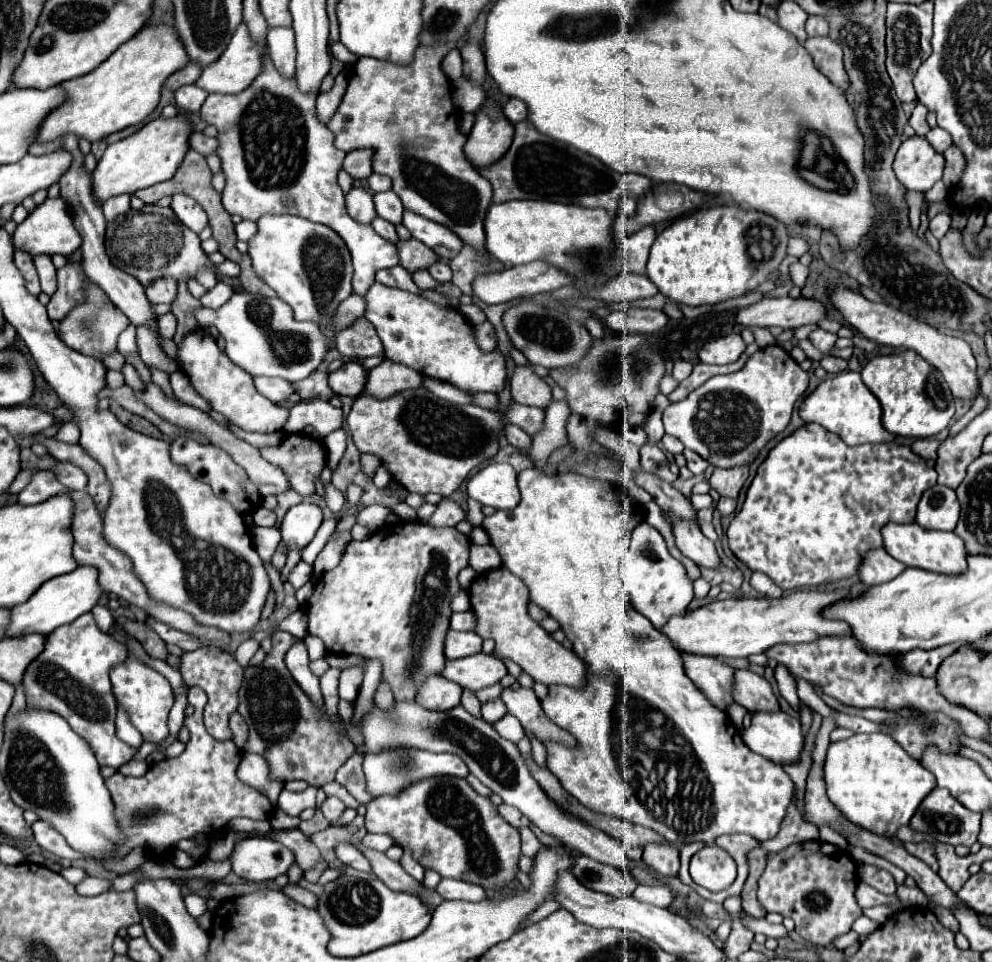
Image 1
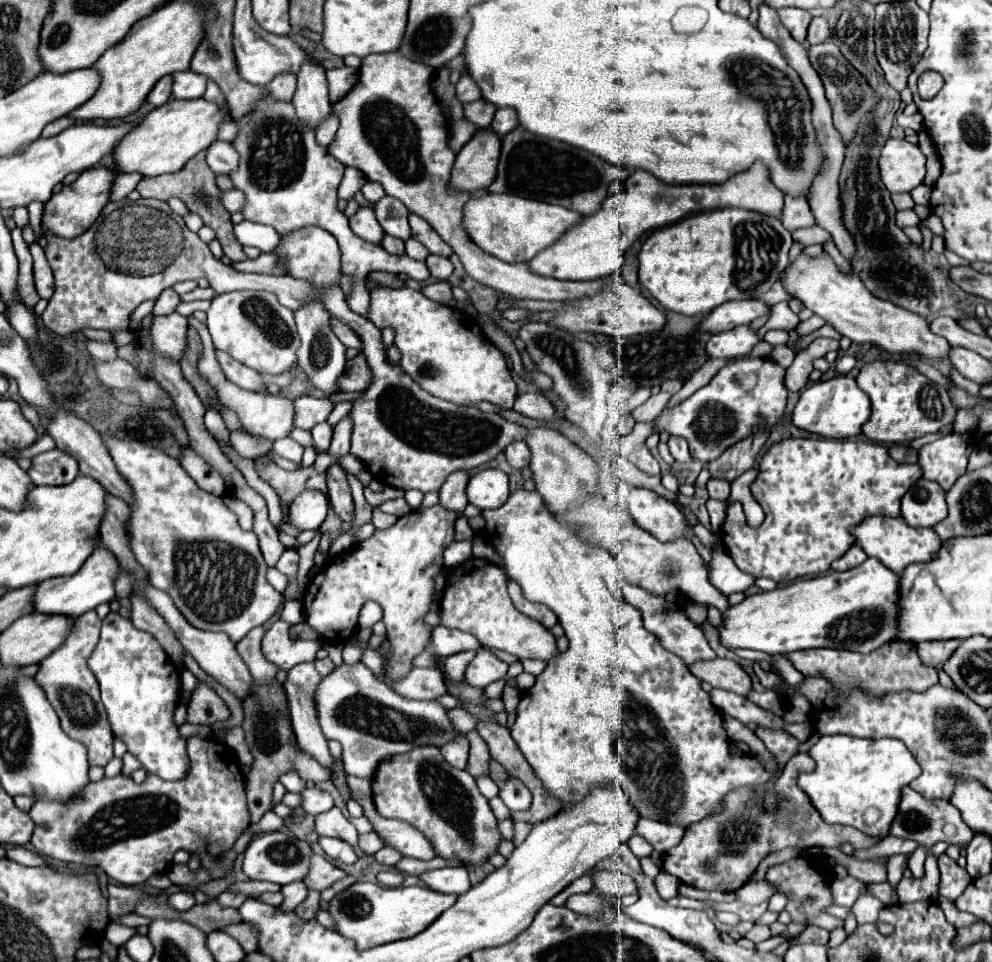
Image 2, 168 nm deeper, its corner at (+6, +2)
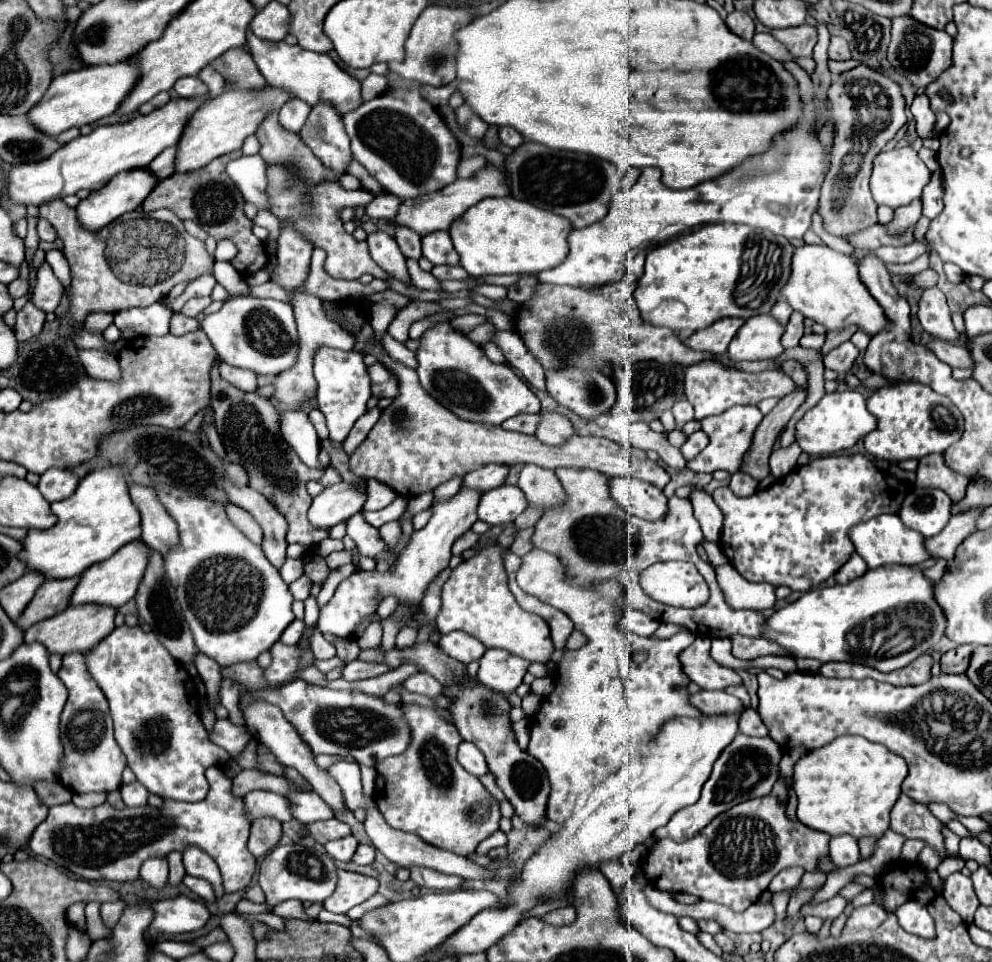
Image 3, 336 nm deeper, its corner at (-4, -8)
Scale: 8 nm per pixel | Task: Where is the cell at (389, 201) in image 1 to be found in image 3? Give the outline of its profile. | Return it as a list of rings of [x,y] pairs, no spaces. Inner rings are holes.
[[[396,224],[396,242],[402,250],[402,254],[406,258],[420,258],[422,256],[422,250],[420,250],[420,236],[412,230],[412,228],[406,228],[406,226],[398,226]]]

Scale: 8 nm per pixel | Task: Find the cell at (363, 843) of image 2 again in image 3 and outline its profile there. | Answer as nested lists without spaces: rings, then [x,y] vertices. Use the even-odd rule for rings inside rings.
[[[360,844],[354,854],[354,862],[356,864],[372,864],[374,856],[376,856],[376,850],[370,844]]]

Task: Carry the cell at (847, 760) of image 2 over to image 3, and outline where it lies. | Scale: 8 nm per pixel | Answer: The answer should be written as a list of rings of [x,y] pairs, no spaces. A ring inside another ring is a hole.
[[[842,736],[834,742],[808,750],[794,766],[794,790],[798,796],[796,816],[810,828],[838,836],[840,832],[874,832],[852,834],[854,838],[882,838],[890,828],[890,810],[900,798],[900,786],[908,776],[904,758],[886,750],[886,746],[868,742],[862,736]]]

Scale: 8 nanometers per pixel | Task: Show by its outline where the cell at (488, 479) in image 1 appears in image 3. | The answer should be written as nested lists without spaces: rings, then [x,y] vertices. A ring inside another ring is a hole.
[[[502,484],[486,494],[482,494],[478,504],[478,520],[488,524],[514,522],[526,508],[526,496],[518,486]]]

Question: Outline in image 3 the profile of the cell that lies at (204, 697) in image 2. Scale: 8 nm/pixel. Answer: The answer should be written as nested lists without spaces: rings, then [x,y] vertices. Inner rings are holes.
[[[198,654],[196,670],[198,670],[198,674],[200,674],[200,678],[202,678],[204,686],[206,686],[208,706],[210,706],[210,710],[214,710],[214,706],[220,702],[220,682],[222,682],[220,666],[212,658],[208,658],[204,654]]]

